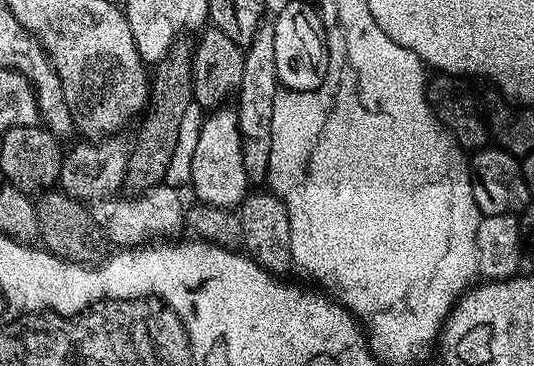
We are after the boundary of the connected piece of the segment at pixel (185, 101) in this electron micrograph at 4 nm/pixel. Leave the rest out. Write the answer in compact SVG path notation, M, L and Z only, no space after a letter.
M180 37L167 50L165 57L156 64L151 79L151 104L146 110L143 125L139 129L139 137L135 147L130 150L127 159L127 178L125 187L128 192L138 193L158 187L167 176L169 161L173 157L173 149L177 145L177 132L181 127L181 116L193 102L191 94L191 55L193 43L187 37Z

